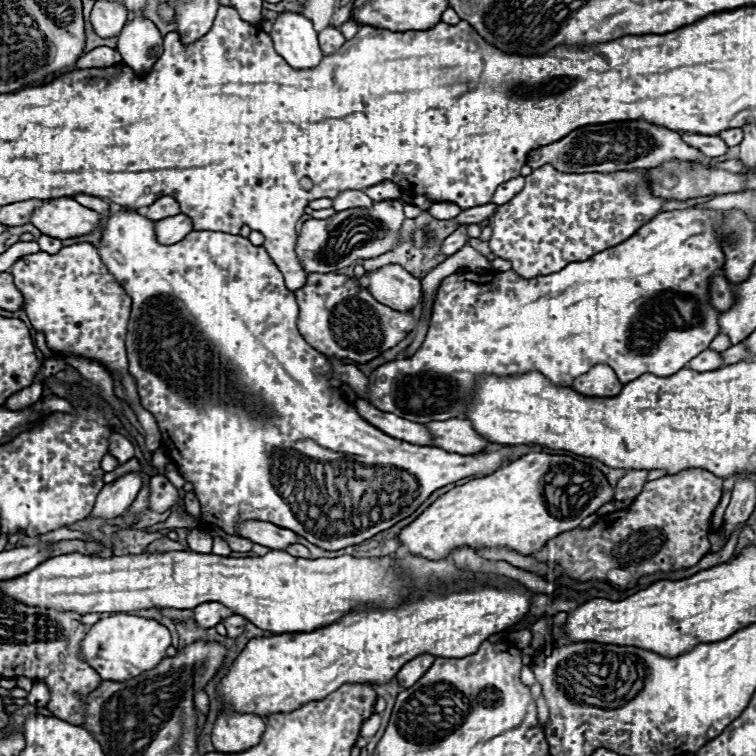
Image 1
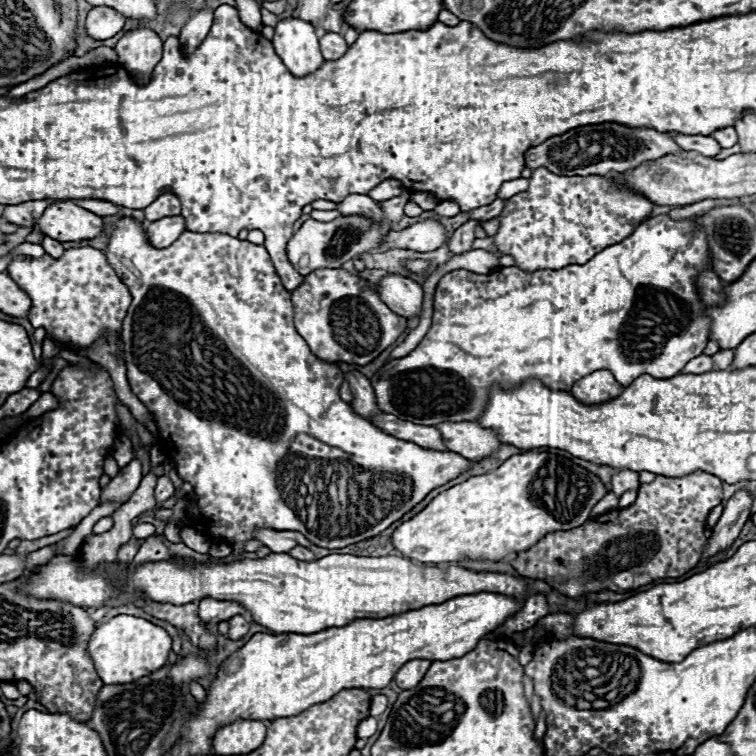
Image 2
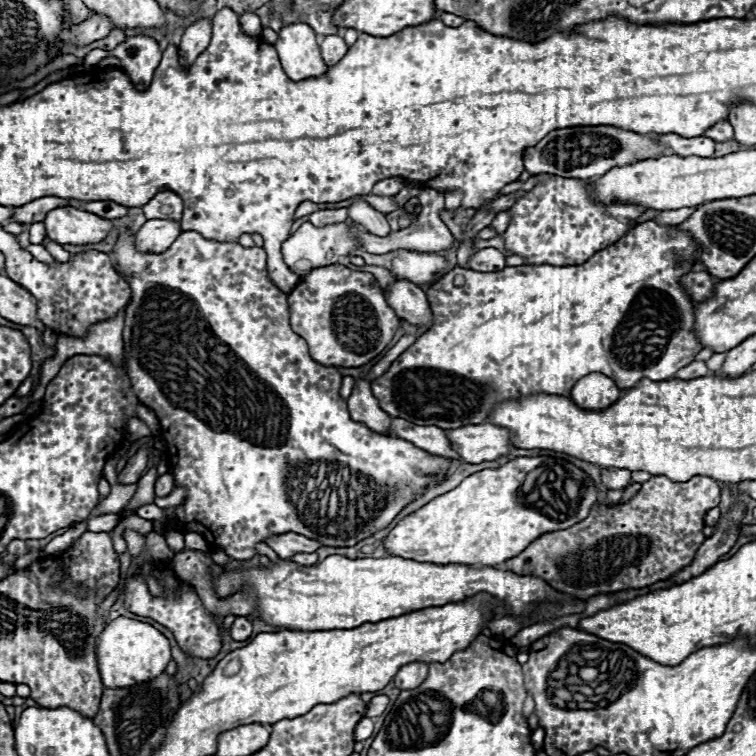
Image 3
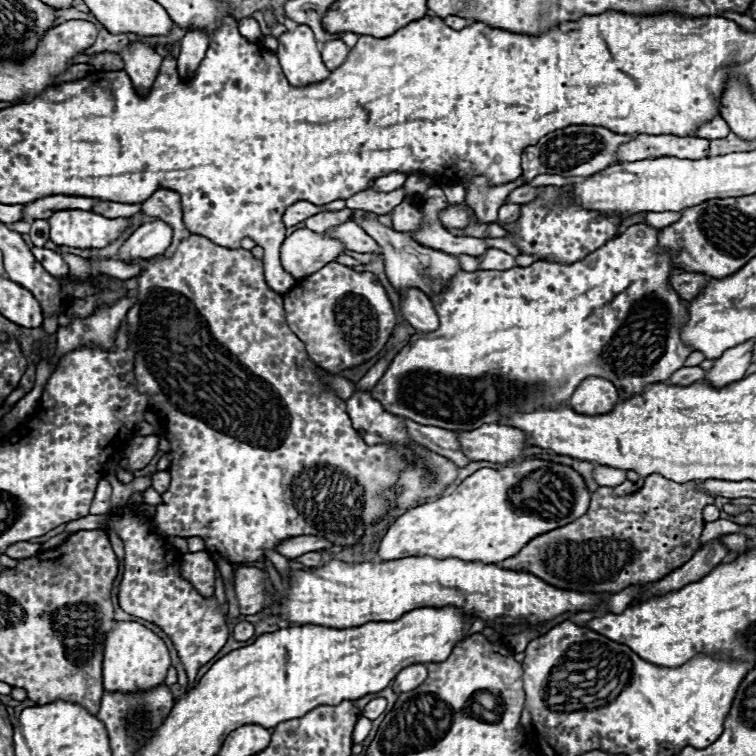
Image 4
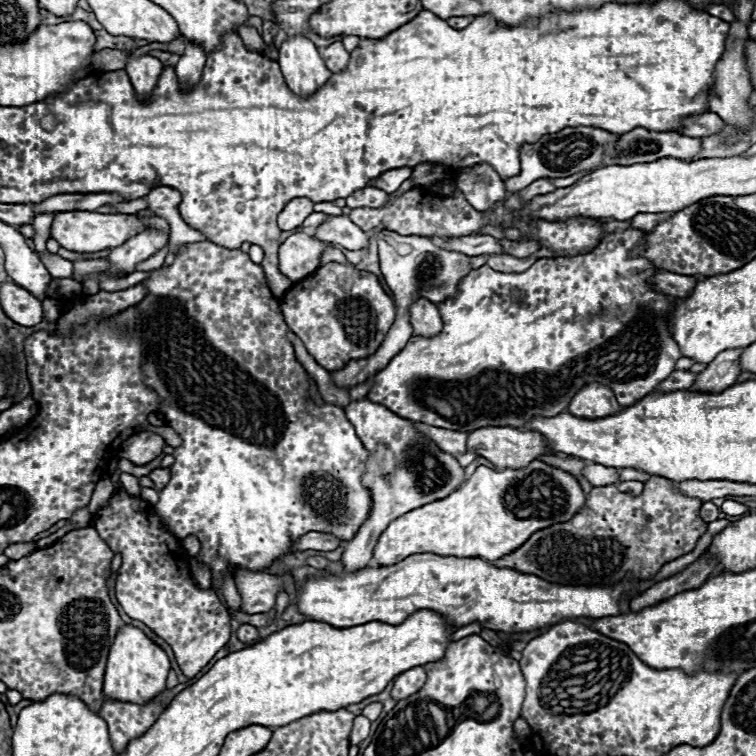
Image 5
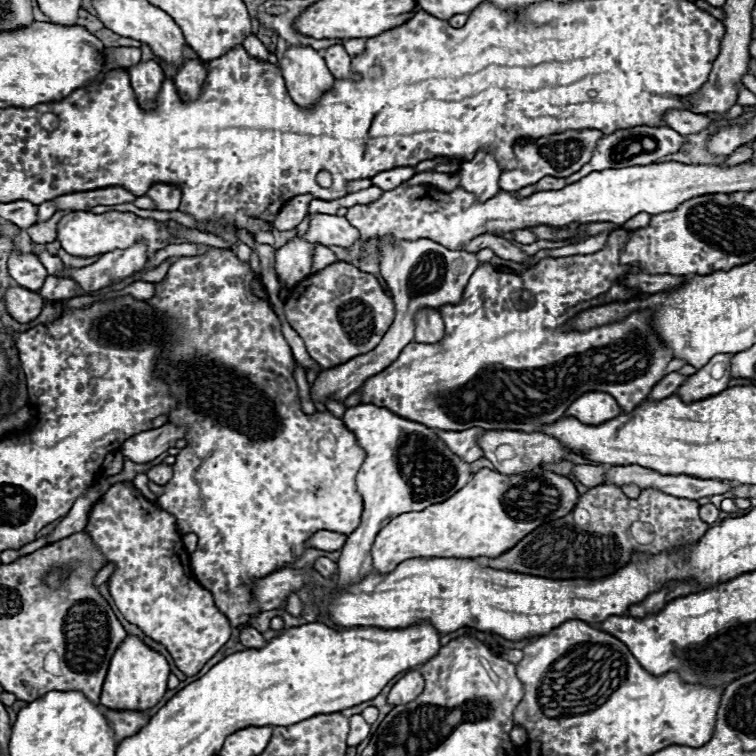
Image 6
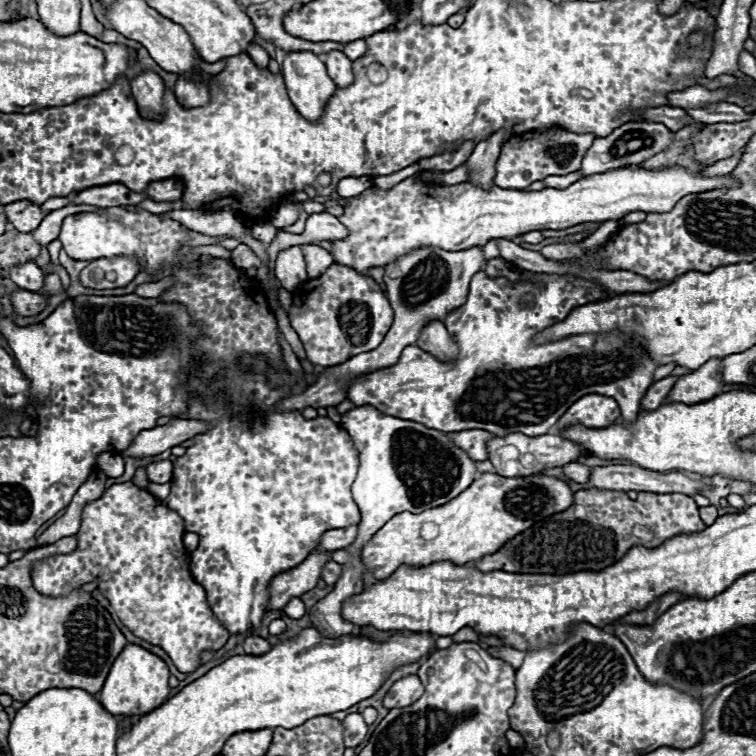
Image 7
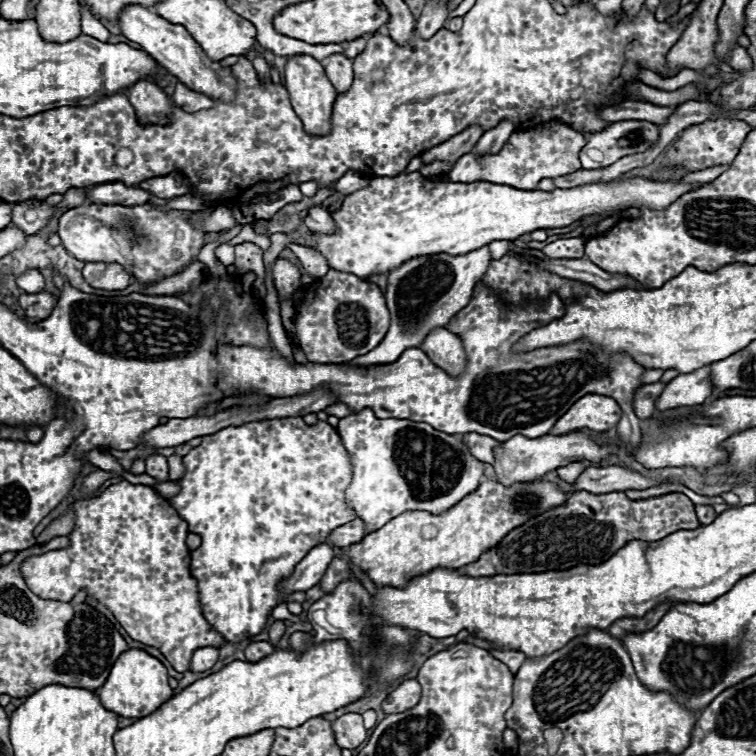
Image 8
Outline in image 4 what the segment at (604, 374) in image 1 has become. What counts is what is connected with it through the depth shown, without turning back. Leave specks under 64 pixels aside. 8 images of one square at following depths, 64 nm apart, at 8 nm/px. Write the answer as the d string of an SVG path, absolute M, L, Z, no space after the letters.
M600 378L584 380L584 384L580 384L570 398L570 406L578 414L588 414L588 416L610 412L616 404L618 404L616 388L608 384L608 380Z

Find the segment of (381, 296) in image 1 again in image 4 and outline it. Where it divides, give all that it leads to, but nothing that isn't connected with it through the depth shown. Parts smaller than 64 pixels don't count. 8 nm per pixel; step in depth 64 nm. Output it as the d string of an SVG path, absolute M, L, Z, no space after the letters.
M408 288L404 298L400 298L400 314L412 328L416 328L416 332L432 332L440 326L430 298L418 288Z

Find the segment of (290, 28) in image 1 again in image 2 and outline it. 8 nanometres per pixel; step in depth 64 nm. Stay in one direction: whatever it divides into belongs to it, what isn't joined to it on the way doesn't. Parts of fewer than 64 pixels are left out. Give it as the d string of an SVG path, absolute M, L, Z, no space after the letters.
M298 18L278 22L272 44L292 76L308 76L324 64L314 26L310 22Z

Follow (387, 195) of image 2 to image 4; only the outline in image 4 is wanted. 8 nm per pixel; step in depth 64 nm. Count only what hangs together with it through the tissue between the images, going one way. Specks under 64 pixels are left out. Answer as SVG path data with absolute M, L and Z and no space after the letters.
M390 172L390 174L374 180L372 188L378 190L378 192L392 192L392 190L404 186L406 178L408 178L408 174L404 174L404 172Z

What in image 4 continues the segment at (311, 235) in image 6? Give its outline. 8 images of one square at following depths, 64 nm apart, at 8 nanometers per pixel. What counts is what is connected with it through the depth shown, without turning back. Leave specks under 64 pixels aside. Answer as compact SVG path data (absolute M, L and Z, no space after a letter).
M346 220L342 224L336 224L336 226L328 228L326 234L330 238L340 240L348 250L354 250L354 252L380 252L380 246L354 220Z

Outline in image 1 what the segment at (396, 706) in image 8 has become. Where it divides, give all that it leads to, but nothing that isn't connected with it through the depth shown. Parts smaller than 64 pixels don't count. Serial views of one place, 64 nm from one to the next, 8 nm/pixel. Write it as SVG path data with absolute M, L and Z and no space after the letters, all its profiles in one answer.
M422 654L422 656L416 656L414 660L406 662L400 672L396 674L396 680L400 686L404 688L410 688L412 684L416 684L416 680L420 680L420 676L424 676L424 672L432 666L434 662L434 656L430 654Z

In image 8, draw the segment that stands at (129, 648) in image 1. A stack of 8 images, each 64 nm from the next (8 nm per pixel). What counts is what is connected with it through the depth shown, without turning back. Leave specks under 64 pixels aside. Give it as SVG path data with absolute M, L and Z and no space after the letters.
M126 650L110 670L108 680L100 688L102 704L124 718L144 718L158 710L172 698L172 688L168 686L168 672L160 660L146 654L144 650Z

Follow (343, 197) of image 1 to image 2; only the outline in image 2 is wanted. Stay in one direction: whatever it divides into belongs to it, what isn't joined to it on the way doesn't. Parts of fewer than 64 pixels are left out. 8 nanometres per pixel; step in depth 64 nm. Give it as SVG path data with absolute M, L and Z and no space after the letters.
M352 194L352 196L346 196L340 204L338 204L338 210L346 216L364 216L364 218L370 218L374 224L382 224L384 216L382 216L382 210L376 206L376 202L366 196L366 194Z

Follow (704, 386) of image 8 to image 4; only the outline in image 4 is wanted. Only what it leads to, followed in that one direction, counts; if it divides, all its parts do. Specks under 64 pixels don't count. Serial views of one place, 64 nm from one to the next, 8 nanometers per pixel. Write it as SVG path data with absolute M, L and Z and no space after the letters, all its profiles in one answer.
M744 342L740 346L728 348L716 362L714 366L706 372L704 382L712 384L714 388L722 388L724 384L730 384L732 380L742 380L746 368L750 366L752 358L752 342Z

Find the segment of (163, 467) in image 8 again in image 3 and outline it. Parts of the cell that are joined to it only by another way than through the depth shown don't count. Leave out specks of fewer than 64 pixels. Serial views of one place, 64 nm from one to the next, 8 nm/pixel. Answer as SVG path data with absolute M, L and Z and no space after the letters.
M162 474L162 476L158 476L156 486L154 486L156 496L168 496L168 494L172 492L172 488L174 488L174 484L172 484L172 476L170 476L170 474Z

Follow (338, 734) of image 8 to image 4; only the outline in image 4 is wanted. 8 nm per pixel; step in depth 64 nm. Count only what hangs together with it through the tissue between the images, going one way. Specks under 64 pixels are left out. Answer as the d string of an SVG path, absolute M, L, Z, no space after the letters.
M360 716L358 722L356 722L356 726L354 726L354 732L352 732L352 740L354 740L354 744L360 744L360 742L368 736L370 728L372 728L372 722L370 722L368 718Z

